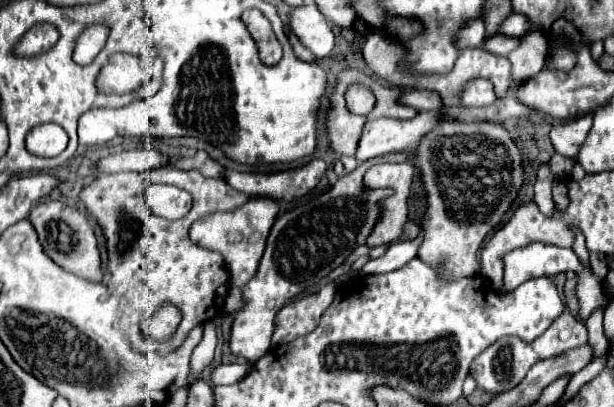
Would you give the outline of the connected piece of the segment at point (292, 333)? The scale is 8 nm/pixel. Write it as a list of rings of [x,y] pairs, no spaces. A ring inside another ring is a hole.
[[[335,284],[323,286],[319,292],[305,296],[301,300],[285,304],[275,316],[275,330],[271,336],[271,344],[287,344],[297,336],[305,336],[317,328],[321,314],[335,298]]]

